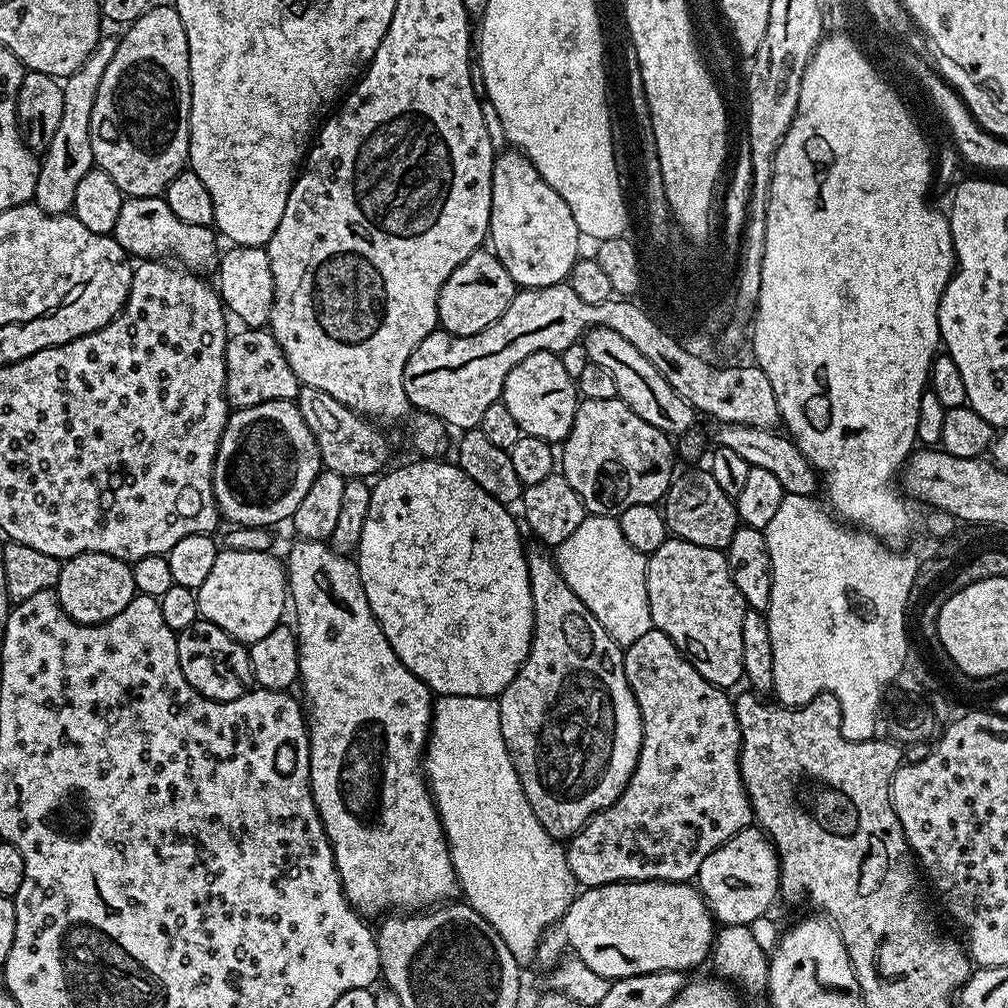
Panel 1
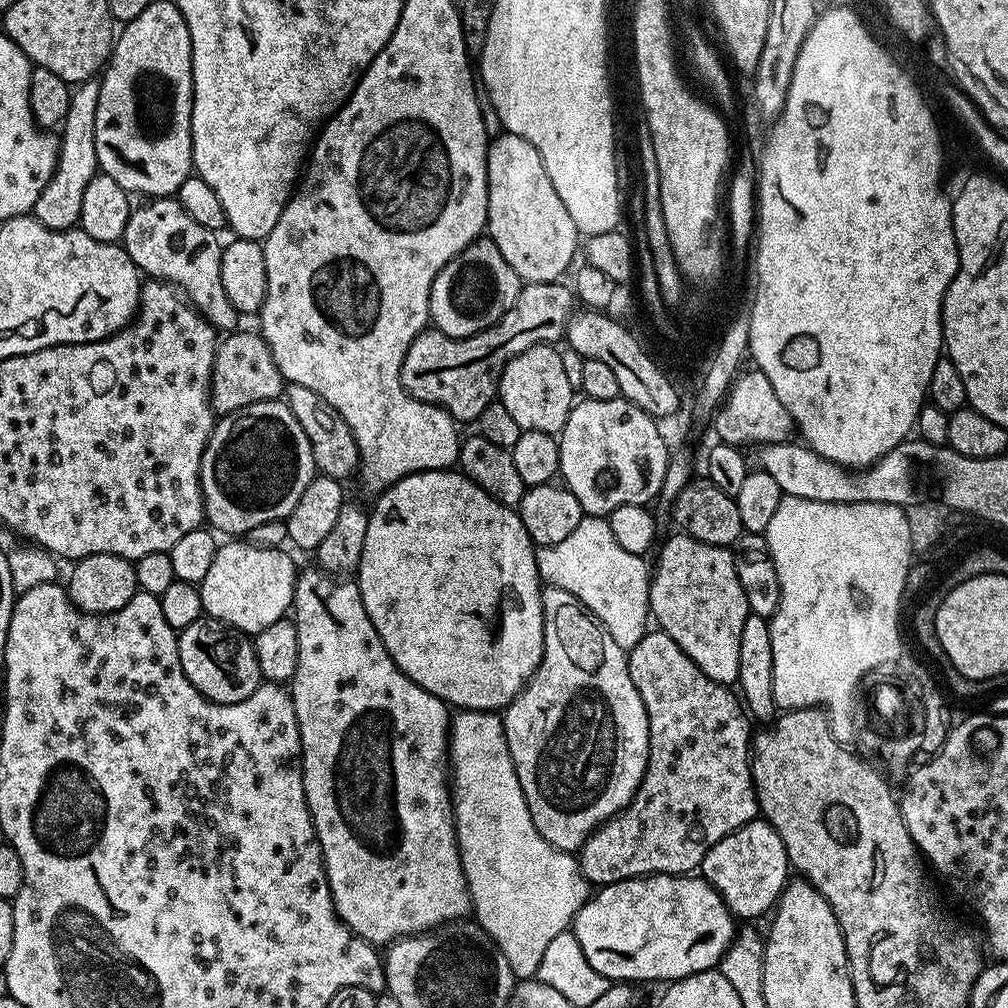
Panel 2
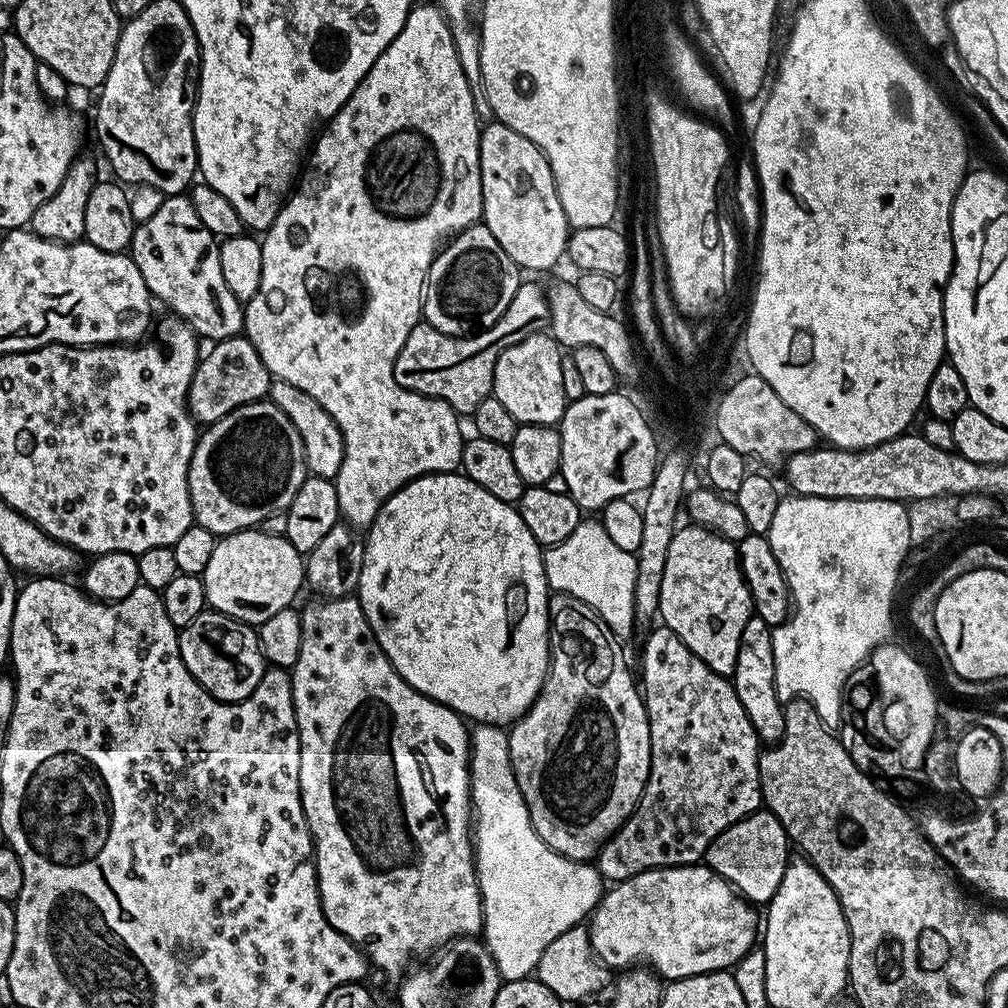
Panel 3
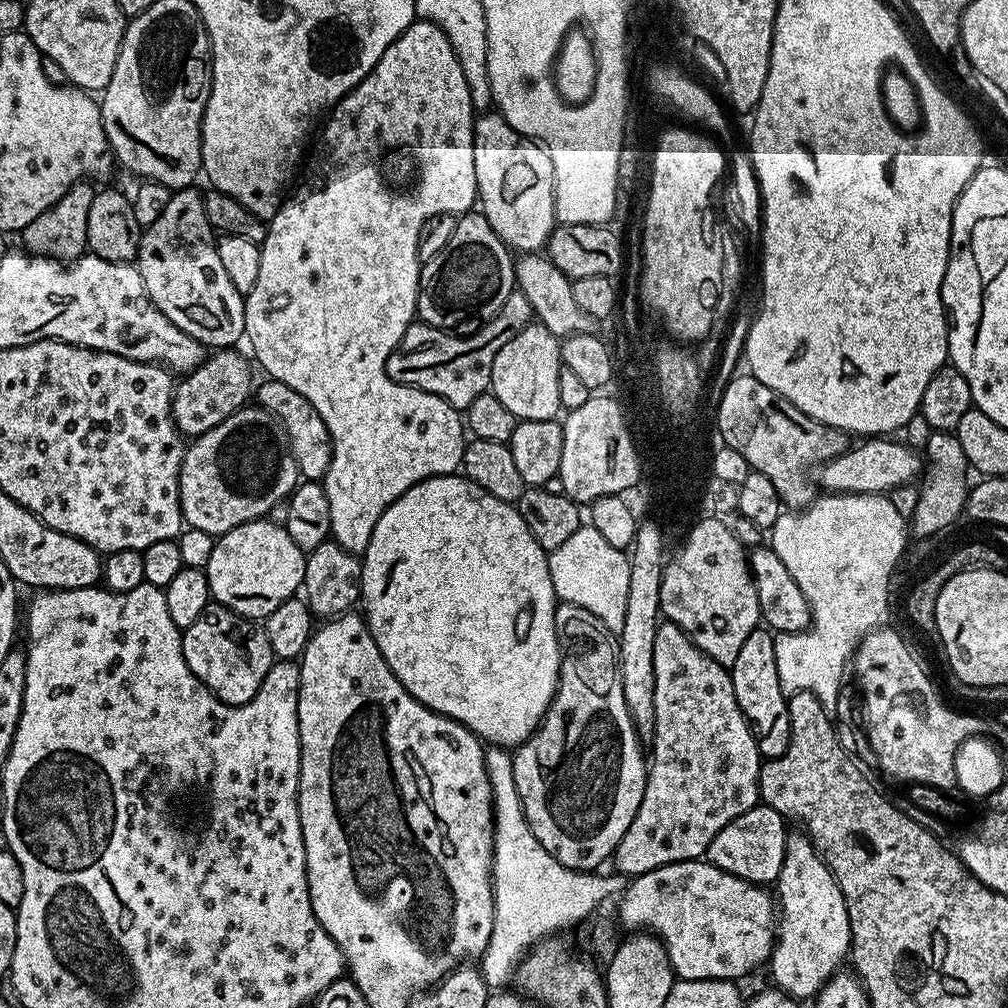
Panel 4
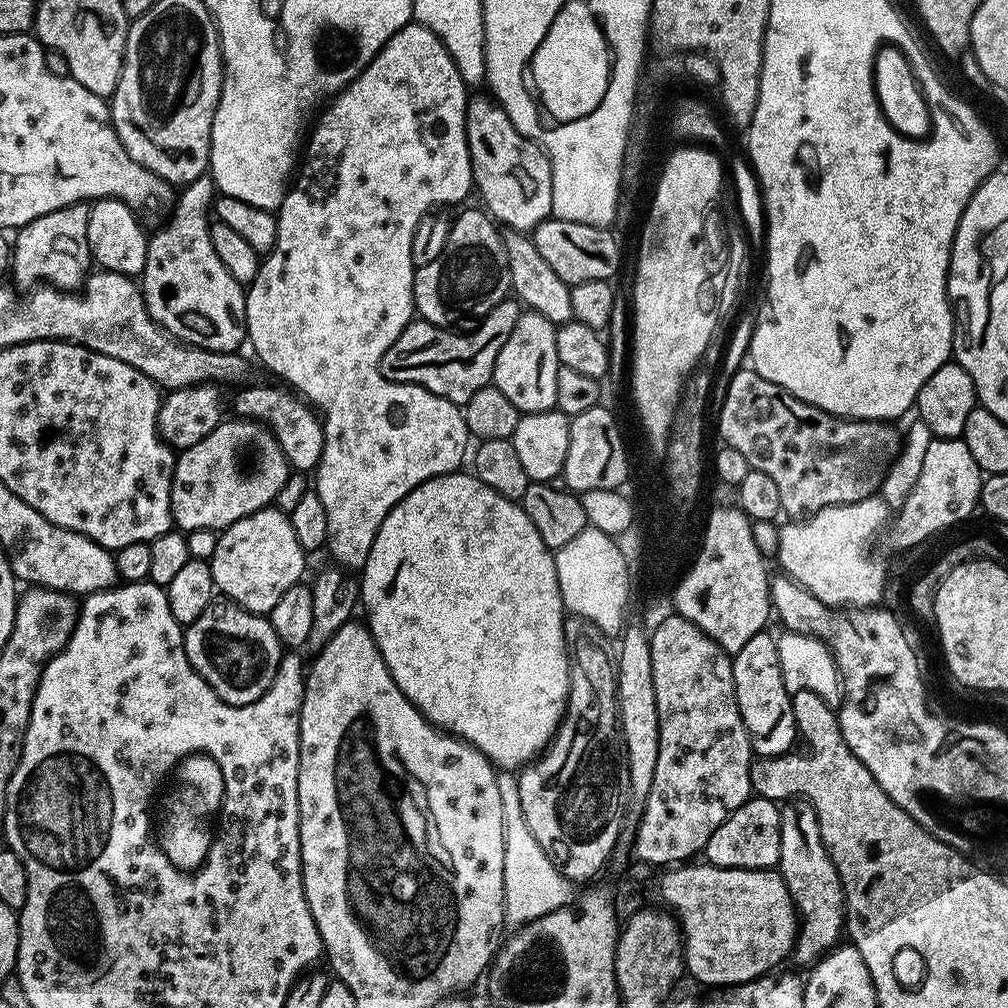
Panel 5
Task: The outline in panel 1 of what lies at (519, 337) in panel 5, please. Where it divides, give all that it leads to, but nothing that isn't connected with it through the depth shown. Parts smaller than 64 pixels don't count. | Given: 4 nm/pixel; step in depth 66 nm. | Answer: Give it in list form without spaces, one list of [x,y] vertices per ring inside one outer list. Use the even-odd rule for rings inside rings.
[[[557,353],[530,354],[530,358],[522,358],[522,362],[510,370],[504,383],[502,402],[517,420],[523,435],[542,438],[556,446],[568,437],[574,426],[578,403],[576,381],[566,374],[566,366],[562,366]]]

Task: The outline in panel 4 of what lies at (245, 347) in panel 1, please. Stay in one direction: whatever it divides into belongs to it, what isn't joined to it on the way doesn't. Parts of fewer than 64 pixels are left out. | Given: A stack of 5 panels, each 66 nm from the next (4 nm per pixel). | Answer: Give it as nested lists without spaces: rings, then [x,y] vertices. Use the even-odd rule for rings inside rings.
[[[230,347],[213,351],[200,368],[187,373],[181,379],[184,381],[175,385],[172,394],[172,415],[176,418],[176,427],[180,429],[181,436],[195,438],[206,434],[206,430],[214,430],[214,426],[226,422],[230,414],[249,403],[254,392],[253,365],[247,355],[244,357],[236,351],[240,350]]]

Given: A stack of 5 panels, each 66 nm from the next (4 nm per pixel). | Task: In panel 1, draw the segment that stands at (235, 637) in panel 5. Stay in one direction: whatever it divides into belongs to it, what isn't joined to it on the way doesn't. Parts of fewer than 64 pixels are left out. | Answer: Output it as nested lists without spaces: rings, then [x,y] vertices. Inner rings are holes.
[[[203,618],[197,619],[191,628],[179,632],[176,645],[182,674],[199,696],[208,700],[233,700],[249,691],[253,678],[248,648],[218,626]]]

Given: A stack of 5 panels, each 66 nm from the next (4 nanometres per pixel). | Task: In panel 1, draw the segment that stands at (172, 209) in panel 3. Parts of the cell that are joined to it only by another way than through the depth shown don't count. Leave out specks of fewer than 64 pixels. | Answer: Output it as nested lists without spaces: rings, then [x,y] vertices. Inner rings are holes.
[[[163,195],[134,196],[125,199],[122,214],[111,235],[115,236],[124,251],[132,258],[171,258],[197,274],[211,273],[218,264],[217,233],[209,226],[190,226],[190,222],[182,222],[182,218],[178,218],[174,210],[170,210]]]

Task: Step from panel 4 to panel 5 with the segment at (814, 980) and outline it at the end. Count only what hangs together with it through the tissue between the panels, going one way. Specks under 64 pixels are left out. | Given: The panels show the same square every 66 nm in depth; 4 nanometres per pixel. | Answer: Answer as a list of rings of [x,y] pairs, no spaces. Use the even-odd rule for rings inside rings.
[[[796,798],[780,808],[780,833],[782,842],[778,871],[790,890],[798,913],[794,960],[811,966],[824,953],[832,951],[841,943],[840,932],[842,936],[846,928],[844,887],[838,878],[832,856],[822,842],[820,823],[809,801]]]

